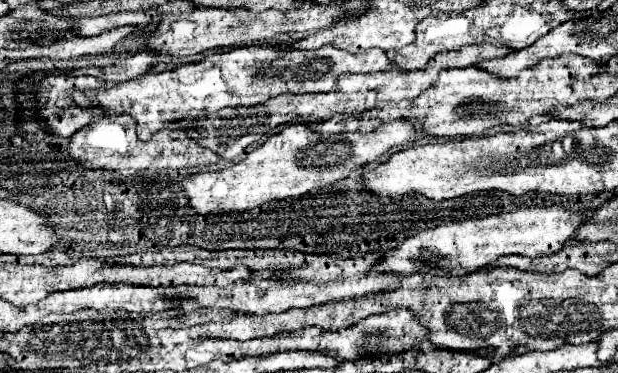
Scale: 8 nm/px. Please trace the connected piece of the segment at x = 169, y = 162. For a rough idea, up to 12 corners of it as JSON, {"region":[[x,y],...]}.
{"region":[[103,115],[71,137],[91,169],[187,169],[219,163],[181,131],[141,141],[131,115]]}

